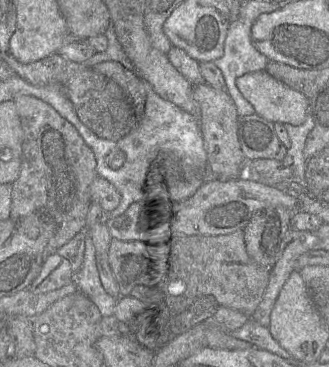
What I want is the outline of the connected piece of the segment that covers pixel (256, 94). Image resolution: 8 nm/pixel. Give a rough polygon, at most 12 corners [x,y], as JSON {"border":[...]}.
{"border":[[265,70],[236,86],[262,118],[305,122],[309,99]]}

